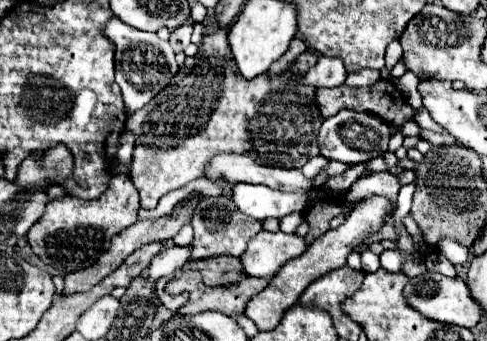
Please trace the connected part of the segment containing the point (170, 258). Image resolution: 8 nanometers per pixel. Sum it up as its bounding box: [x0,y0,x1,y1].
[148,243,192,285]

